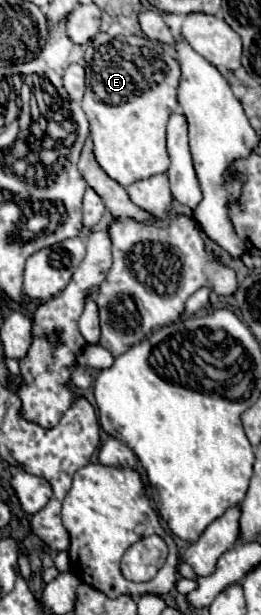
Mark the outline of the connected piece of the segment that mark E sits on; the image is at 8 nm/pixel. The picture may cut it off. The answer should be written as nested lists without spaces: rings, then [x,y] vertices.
[[[99,33],[91,41],[91,47],[95,51],[93,51],[93,59],[85,67],[87,91],[83,97],[83,111],[89,119],[97,163],[111,179],[115,179],[123,187],[157,173],[165,173],[169,169],[169,155],[165,151],[165,125],[169,115],[179,105],[177,85],[181,73],[177,61],[163,49],[161,43],[149,41],[143,35],[109,37],[107,33]]]

